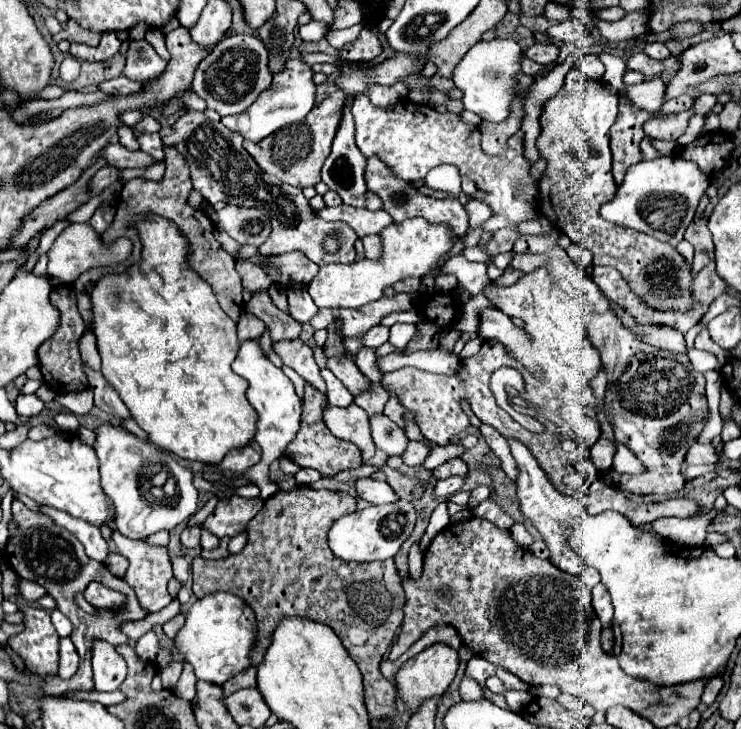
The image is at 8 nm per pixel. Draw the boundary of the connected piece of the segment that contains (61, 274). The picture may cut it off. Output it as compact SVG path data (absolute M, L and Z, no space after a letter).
M71 224L57 236L51 250L47 252L47 256L49 256L49 268L47 270L49 270L51 278L59 278L63 282L73 282L73 280L77 280L77 276L81 272L95 268L95 266L109 266L115 262L123 262L129 254L131 254L131 242L127 238L117 240L113 246L105 246L97 238L91 224Z

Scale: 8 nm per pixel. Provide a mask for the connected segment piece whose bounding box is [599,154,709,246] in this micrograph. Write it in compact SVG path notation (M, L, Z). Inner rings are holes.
M679 154L659 156L655 160L649 160L649 162L643 160L643 162L637 162L635 166L631 166L625 174L623 184L617 186L615 196L601 206L599 214L601 214L601 218L605 218L613 224L645 232L661 242L677 246L683 240L685 228L695 218L697 204L707 188L709 188L709 178L705 174L701 174L697 164L693 164L691 160L685 160ZM653 194L659 196L657 204L649 204L649 196L653 196ZM657 206L663 208L663 226L659 226L659 230L655 230L653 226L647 224L647 216Z

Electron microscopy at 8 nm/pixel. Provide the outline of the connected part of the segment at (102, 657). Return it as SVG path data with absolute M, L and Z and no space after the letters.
M99 638L93 640L91 666L93 666L95 690L99 690L99 692L117 690L117 686L125 680L125 674L127 674L127 664L117 654L115 646L111 646Z

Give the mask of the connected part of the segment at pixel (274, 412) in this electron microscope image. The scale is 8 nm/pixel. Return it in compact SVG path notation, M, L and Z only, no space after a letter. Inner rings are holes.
M245 340L239 348L239 354L235 362L231 364L233 372L239 374L249 386L247 386L247 400L257 412L257 430L255 430L255 442L261 448L261 462L267 466L283 454L287 444L297 436L299 432L299 418L301 418L301 398L297 396L291 380L269 362L269 358L263 354L257 340Z

